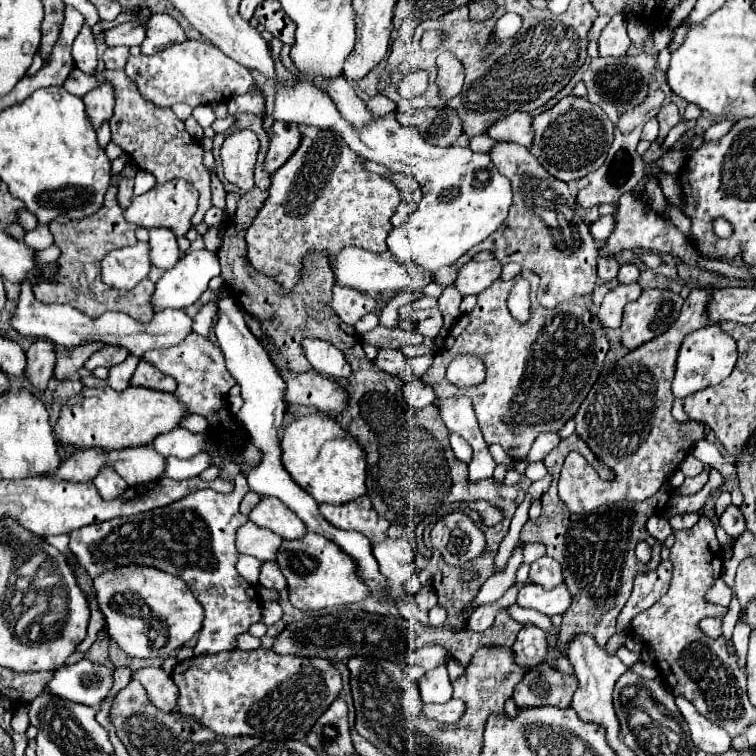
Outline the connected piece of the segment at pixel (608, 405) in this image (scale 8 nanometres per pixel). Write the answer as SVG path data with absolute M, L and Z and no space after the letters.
M696 286L682 306L680 318L660 338L638 346L622 356L600 378L582 402L576 420L576 434L590 446L598 460L610 466L624 490L624 500L642 502L654 496L674 474L680 462L692 452L698 440L704 440L704 424L688 420L680 424L672 414L672 378L676 372L676 354L686 334L708 326L708 302L714 288Z

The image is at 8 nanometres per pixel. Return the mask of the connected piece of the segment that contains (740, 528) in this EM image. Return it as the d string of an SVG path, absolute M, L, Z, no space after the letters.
M728 506L724 510L724 514L720 516L720 526L724 528L724 532L728 532L730 536L738 538L744 532L744 516L740 512L738 506Z

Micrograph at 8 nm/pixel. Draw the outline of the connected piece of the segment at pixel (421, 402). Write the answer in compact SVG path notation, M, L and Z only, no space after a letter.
M422 380L406 382L404 388L402 388L402 394L404 394L404 400L414 408L424 408L424 406L428 406L436 400L436 394L434 394L432 386L424 384Z

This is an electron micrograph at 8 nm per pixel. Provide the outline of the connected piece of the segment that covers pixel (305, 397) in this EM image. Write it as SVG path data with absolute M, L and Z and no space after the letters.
M286 372L282 378L286 382L286 402L314 406L324 414L340 414L340 410L344 410L344 402L348 402L344 388L318 372Z

